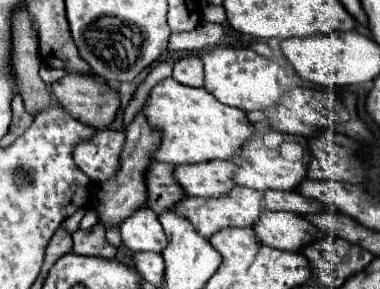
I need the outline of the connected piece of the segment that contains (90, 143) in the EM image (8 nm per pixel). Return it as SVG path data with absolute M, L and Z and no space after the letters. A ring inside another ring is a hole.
M97 130L91 140L81 140L73 158L75 164L93 180L103 182L111 178L119 168L119 154L125 142L125 134L119 130Z

